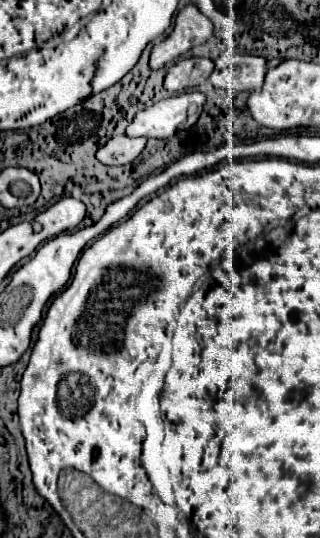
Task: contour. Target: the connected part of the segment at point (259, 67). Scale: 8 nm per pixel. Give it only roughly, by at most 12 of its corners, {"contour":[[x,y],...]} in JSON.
{"contour":[[226,50],[210,74],[214,88],[254,92],[266,60]]}

